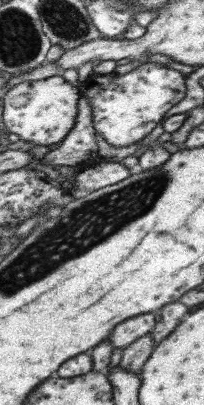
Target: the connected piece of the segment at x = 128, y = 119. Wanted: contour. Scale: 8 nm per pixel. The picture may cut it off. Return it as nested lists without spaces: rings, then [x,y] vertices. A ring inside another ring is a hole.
[[[146,62],[118,77],[114,73],[93,73],[81,83],[81,94],[90,99],[92,121],[100,138],[116,148],[142,141],[164,119],[164,114],[186,95],[187,76],[162,63]]]

